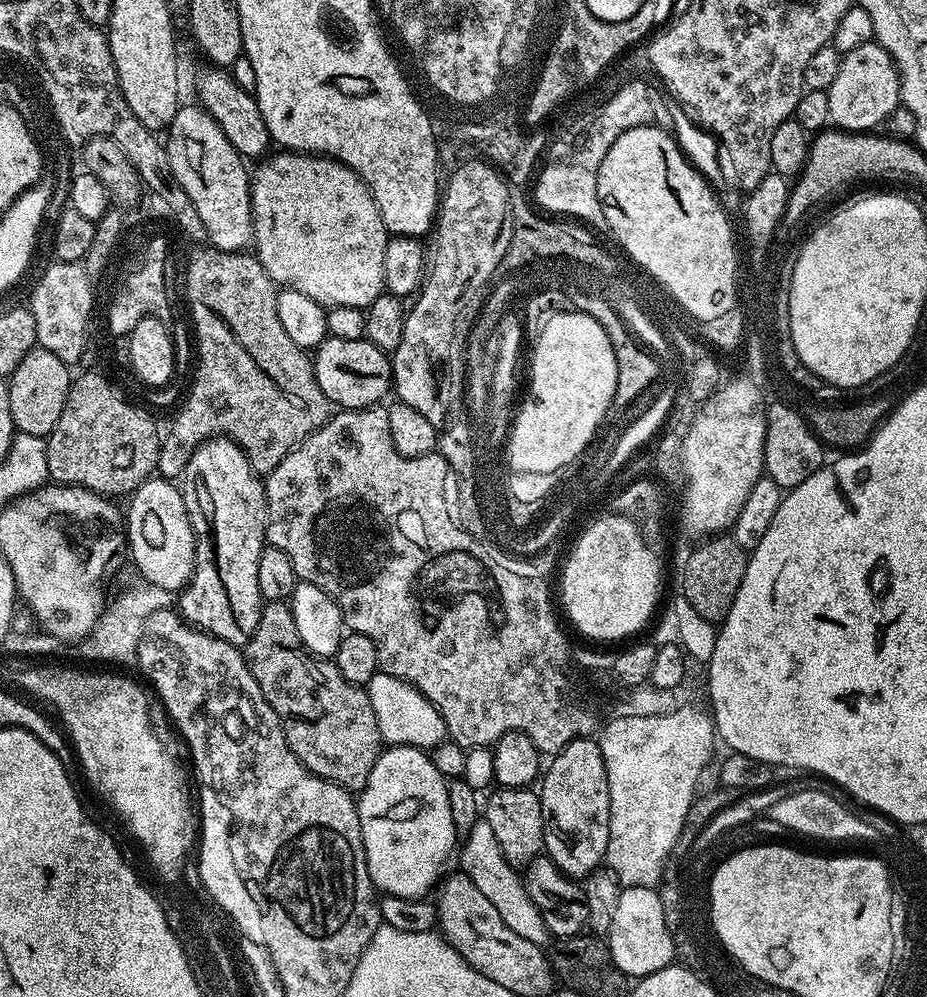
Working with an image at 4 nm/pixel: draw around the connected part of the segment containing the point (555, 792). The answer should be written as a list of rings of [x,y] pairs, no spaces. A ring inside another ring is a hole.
[[[595,739],[570,742],[547,761],[538,784],[544,819],[544,852],[573,878],[587,878],[605,863],[610,842],[610,786]]]

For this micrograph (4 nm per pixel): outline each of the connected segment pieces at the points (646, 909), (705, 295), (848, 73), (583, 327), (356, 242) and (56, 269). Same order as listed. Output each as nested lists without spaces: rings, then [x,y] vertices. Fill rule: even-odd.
[[[623,887],[618,898],[618,906],[610,909],[610,916],[612,921],[608,924],[606,943],[618,970],[622,970],[625,976],[649,976],[669,967],[677,959],[677,946],[671,938],[670,930],[667,929],[662,898],[656,888]]]
[[[645,126],[626,130],[626,134],[606,150],[602,166],[598,166],[598,198],[602,202],[602,214],[606,214],[607,231],[613,232],[617,242],[628,251],[627,259],[648,265],[691,319],[693,316],[709,322],[724,317],[737,305],[738,244],[736,248],[732,241],[732,224],[724,213],[725,205],[665,129]]]
[[[871,42],[858,46],[857,49],[842,55],[842,67],[838,70],[838,78],[834,78],[834,86],[827,91],[830,98],[830,121],[837,129],[849,132],[868,132],[887,121],[893,110],[902,104],[900,99],[900,73],[896,71],[896,62],[881,44]]]
[[[558,312],[549,315],[548,321],[544,324],[544,329],[540,332],[540,337],[536,340],[536,345],[532,348],[532,377],[528,380],[528,391],[524,398],[527,404],[524,405],[523,412],[520,415],[520,428],[524,426],[524,438],[528,444],[524,446],[530,446],[530,454],[534,454],[534,460],[538,462],[540,460],[540,470],[548,470],[554,468],[557,464],[564,463],[572,459],[572,456],[579,452],[581,444],[584,441],[590,442],[590,438],[594,434],[594,430],[603,424],[607,415],[610,402],[614,398],[614,382],[618,378],[618,366],[614,362],[614,350],[610,346],[610,338],[606,338],[606,330],[602,330],[602,326],[598,326],[598,322],[594,318],[590,318],[584,312]]]
[[[315,154],[280,155],[284,156],[269,155],[250,180],[256,259],[277,286],[298,290],[306,294],[306,298],[314,298],[314,302],[325,306],[354,306],[367,310],[370,302],[385,291],[382,262],[390,238],[372,191],[357,172],[339,160]]]
[[[52,262],[41,274],[40,281],[32,292],[32,304],[30,303],[37,345],[50,350],[50,354],[58,354],[58,358],[62,358],[66,365],[79,365],[83,348],[90,337],[90,326],[86,322],[89,305],[88,283],[84,279],[84,273],[69,264]]]

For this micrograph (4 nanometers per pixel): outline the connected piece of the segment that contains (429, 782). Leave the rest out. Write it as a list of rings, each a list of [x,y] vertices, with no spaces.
[[[392,746],[381,751],[374,762],[374,770],[370,770],[364,791],[358,796],[362,842],[373,889],[411,900],[429,895],[432,883],[434,888],[445,871],[444,863],[451,856],[453,859],[458,844],[458,835],[450,814],[446,777],[436,769],[431,755],[427,751],[419,752],[418,749],[416,746]]]

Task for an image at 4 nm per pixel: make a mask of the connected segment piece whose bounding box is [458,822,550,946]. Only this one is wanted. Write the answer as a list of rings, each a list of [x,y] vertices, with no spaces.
[[[477,822],[469,830],[468,835],[463,837],[462,843],[459,845],[458,860],[459,856],[459,871],[465,872],[470,878],[470,882],[474,882],[474,886],[478,886],[478,890],[482,890],[482,894],[486,894],[486,899],[494,902],[494,910],[498,910],[502,922],[506,922],[506,926],[510,926],[510,930],[514,930],[514,934],[518,934],[518,938],[526,938],[526,942],[534,942],[541,946],[549,943],[550,933],[538,906],[534,906],[534,902],[530,902],[524,889],[521,873],[512,868],[510,862],[506,862],[506,858],[498,846],[498,838],[494,838],[494,830],[490,830],[488,824]]]

